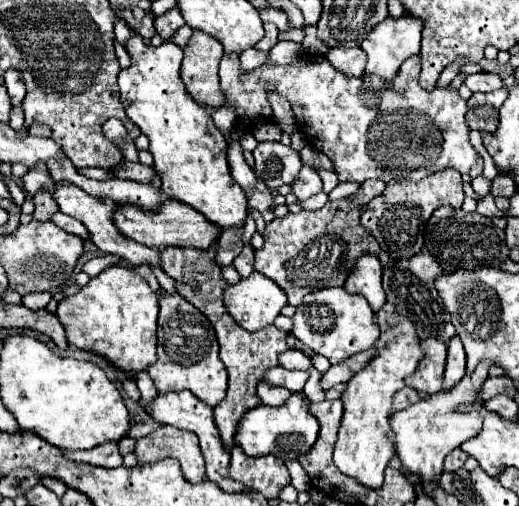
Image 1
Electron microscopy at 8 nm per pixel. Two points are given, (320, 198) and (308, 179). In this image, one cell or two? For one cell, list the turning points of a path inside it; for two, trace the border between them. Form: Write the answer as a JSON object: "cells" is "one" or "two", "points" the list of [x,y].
{"cells":"two","points":[[299,200],[304,201],[305,199],[309,199],[309,197],[317,195],[317,193],[320,193],[322,190]]}

